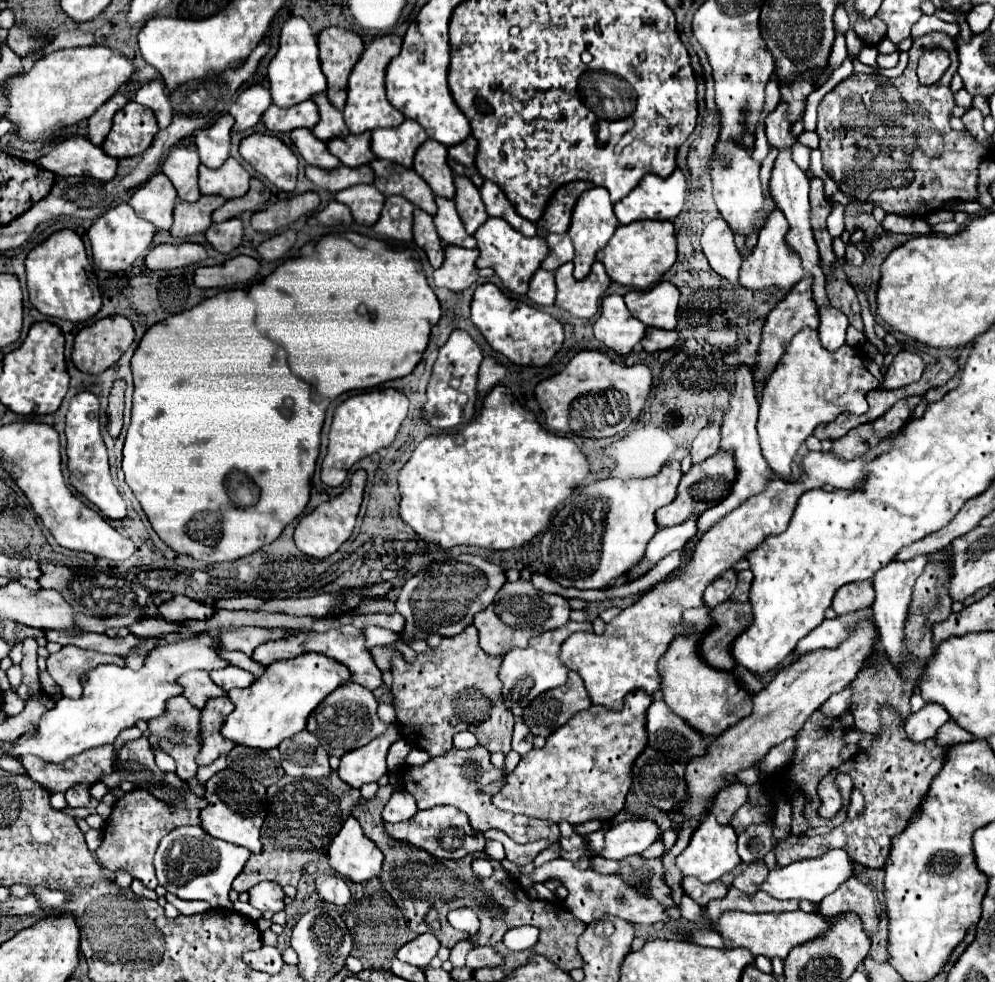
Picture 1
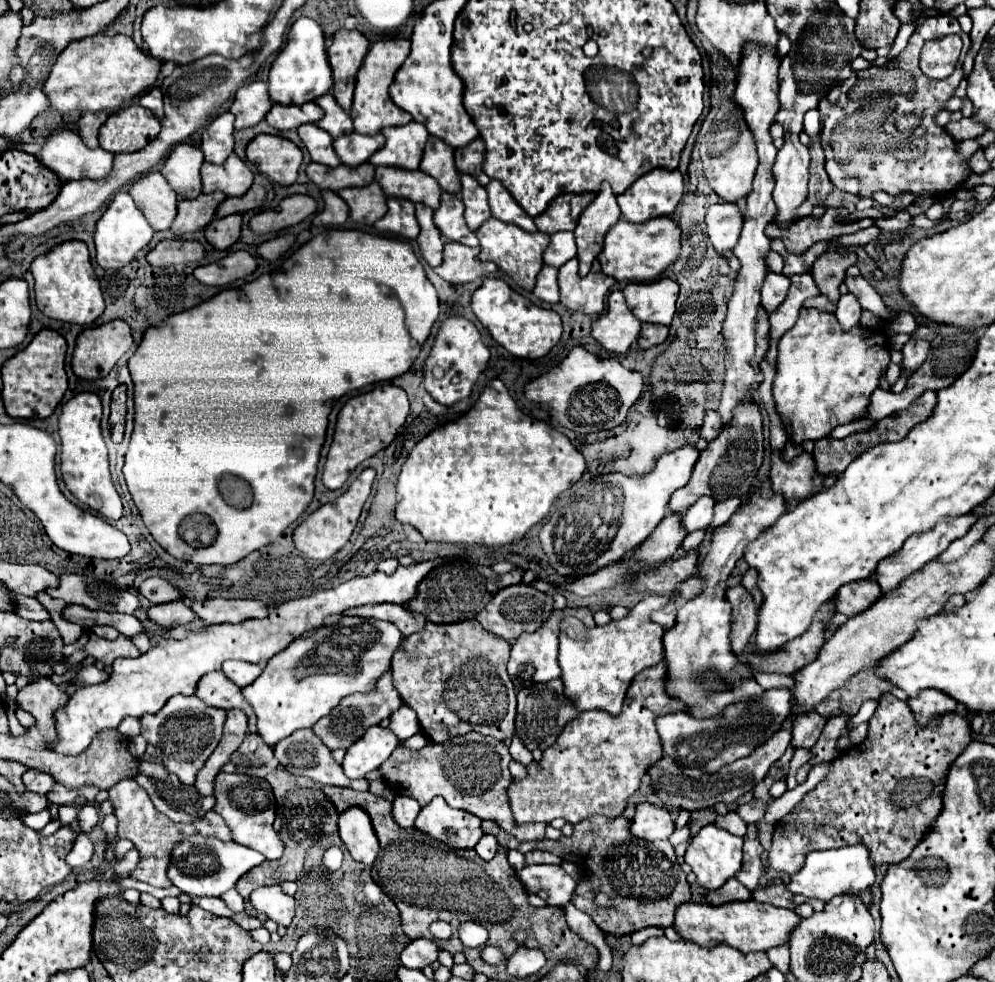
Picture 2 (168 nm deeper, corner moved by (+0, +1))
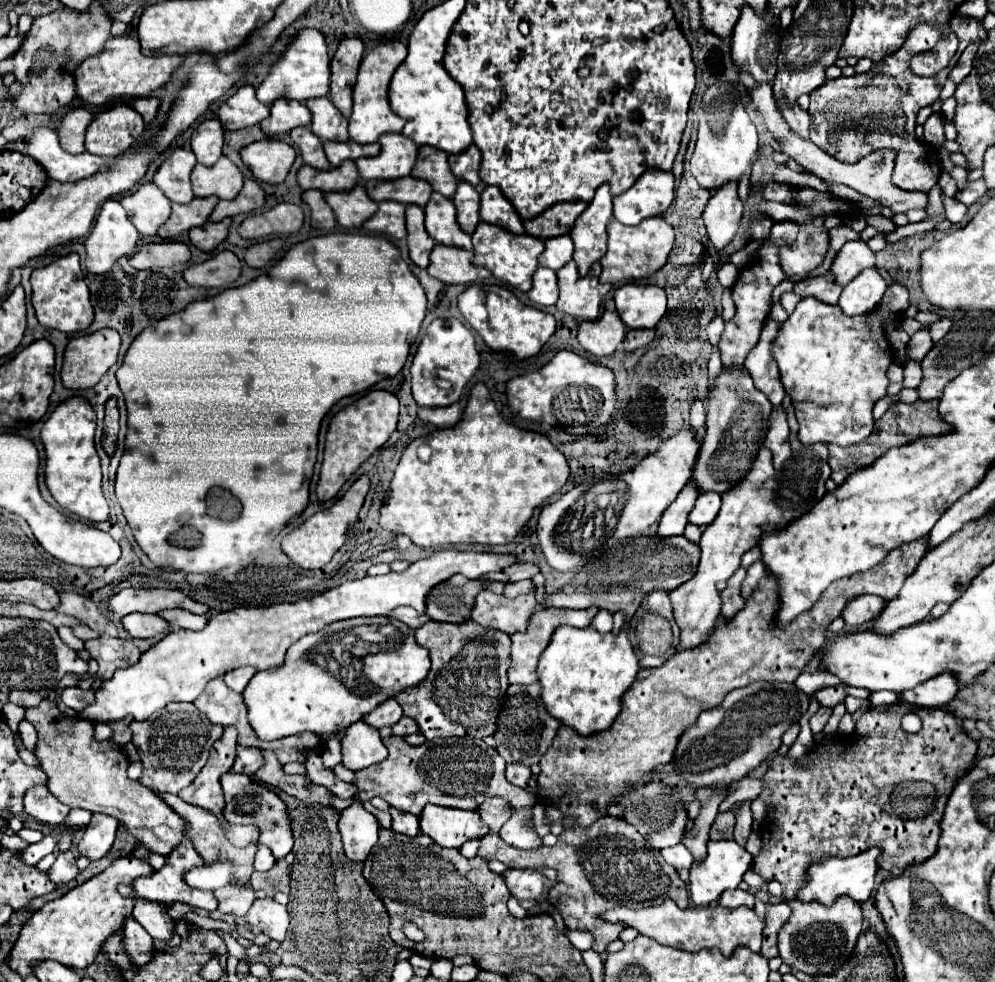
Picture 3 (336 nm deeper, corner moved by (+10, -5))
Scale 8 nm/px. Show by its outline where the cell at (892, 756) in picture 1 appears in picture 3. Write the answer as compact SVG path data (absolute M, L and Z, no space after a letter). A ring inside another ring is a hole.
M908 703L880 705L868 709L858 721L856 731L842 739L840 745L828 751L822 749L818 753L808 753L798 759L788 755L778 755L768 761L768 771L764 775L764 789L760 793L766 803L766 817L760 825L762 849L752 867L764 881L778 881L782 885L782 895L786 899L796 899L796 891L800 891L806 883L806 871L810 865L824 861L826 857L852 857L870 847L884 849L880 855L880 867L890 871L892 875L902 875L910 865L924 863L938 849L940 837L940 821L944 815L946 801L958 783L958 779L974 765L976 761L976 741L966 735L958 719L944 709L926 709ZM906 713L916 713L922 719L922 729L918 733L906 733L900 727L900 721ZM804 763L804 765L796 765ZM908 781L906 799L900 797L896 787ZM908 801L908 809L902 809L902 803Z

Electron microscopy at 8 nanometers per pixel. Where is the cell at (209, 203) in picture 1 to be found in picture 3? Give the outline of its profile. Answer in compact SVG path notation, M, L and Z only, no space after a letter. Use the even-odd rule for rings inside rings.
M210 195L210 197L204 197L204 199L196 197L186 205L172 203L172 215L164 223L164 227L160 227L158 235L162 239L170 239L170 237L176 237L184 231L190 231L192 227L204 225L208 221L212 209L216 207L216 203L218 203L216 195Z

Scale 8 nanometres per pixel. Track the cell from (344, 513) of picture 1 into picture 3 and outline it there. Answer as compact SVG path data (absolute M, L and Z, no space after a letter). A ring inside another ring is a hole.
M362 475L346 493L344 497L340 497L330 509L326 511L318 511L316 515L312 515L310 519L306 519L300 527L296 527L294 531L290 531L284 539L282 539L282 551L302 569L320 569L324 567L334 553L346 543L348 539L348 529L354 525L354 521L358 519L358 511L362 509L362 503L366 499L366 493L370 489L370 479L366 475Z

